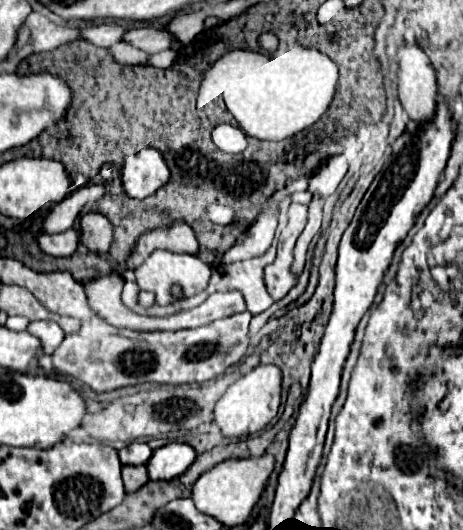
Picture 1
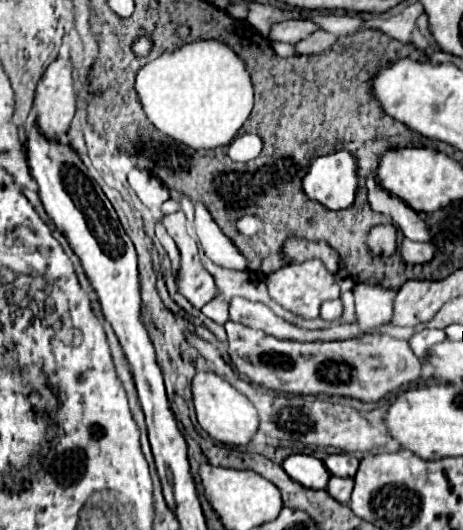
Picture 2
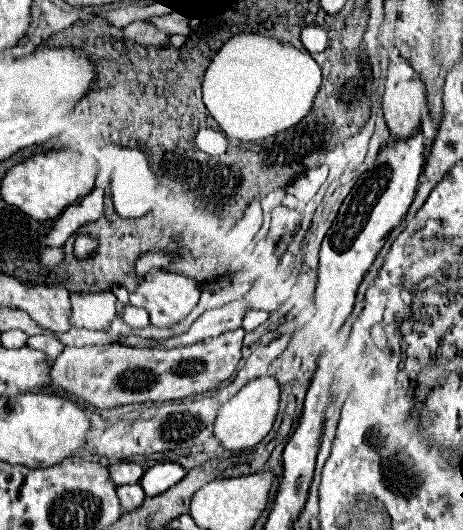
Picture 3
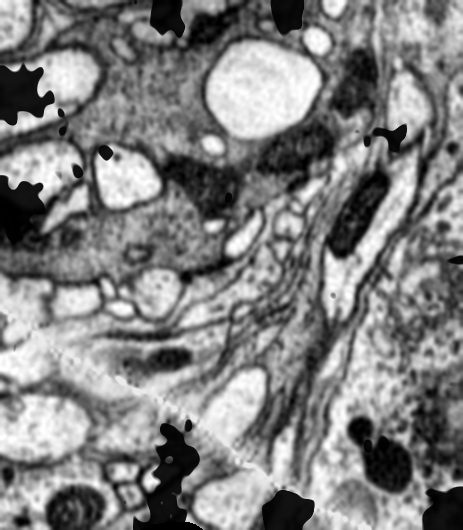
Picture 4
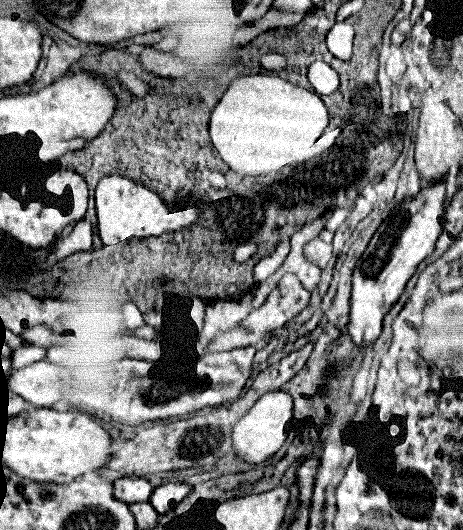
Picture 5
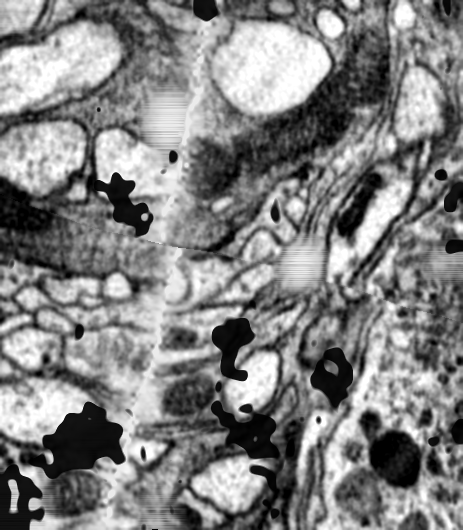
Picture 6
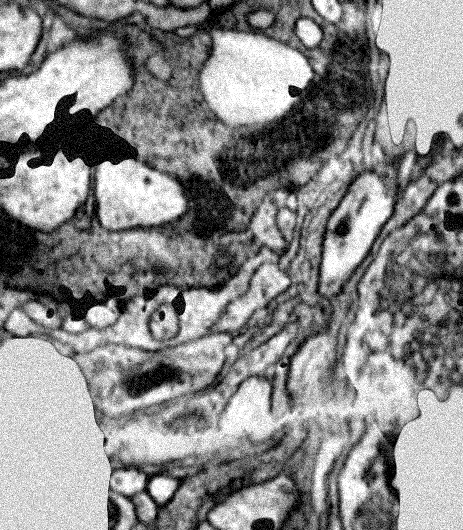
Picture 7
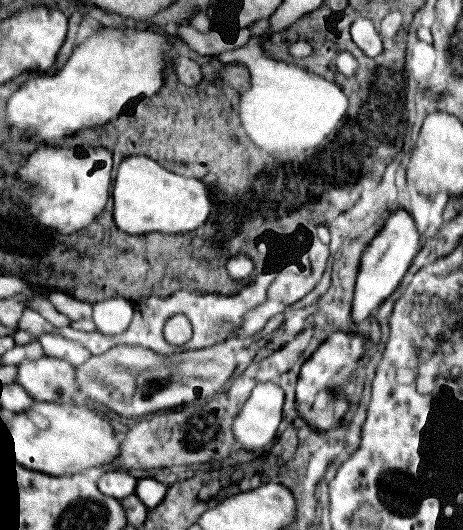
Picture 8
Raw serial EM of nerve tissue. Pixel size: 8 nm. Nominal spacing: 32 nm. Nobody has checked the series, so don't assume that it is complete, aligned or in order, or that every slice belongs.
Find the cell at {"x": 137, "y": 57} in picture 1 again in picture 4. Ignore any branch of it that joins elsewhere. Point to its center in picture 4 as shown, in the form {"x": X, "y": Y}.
{"x": 145, "y": 32}

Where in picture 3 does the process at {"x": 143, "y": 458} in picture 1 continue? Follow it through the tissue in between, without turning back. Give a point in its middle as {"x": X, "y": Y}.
{"x": 122, "y": 473}

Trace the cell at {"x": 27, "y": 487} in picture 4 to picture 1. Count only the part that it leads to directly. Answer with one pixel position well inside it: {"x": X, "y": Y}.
{"x": 22, "y": 500}

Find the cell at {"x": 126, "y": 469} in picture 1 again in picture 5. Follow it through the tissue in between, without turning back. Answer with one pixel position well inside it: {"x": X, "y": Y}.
{"x": 147, "y": 517}

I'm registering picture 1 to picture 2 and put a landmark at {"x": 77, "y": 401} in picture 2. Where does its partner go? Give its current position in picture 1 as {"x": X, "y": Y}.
{"x": 398, "y": 392}

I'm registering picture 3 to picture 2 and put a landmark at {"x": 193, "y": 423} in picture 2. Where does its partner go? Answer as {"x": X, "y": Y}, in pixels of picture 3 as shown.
{"x": 276, "y": 429}

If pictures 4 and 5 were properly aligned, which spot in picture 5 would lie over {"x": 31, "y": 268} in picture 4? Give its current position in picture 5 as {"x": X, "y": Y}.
{"x": 58, "y": 291}

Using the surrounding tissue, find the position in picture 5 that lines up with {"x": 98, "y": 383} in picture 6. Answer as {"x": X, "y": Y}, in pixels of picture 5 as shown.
{"x": 113, "y": 417}

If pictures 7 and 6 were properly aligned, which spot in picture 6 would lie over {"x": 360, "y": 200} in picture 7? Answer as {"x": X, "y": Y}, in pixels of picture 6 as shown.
{"x": 372, "y": 194}

